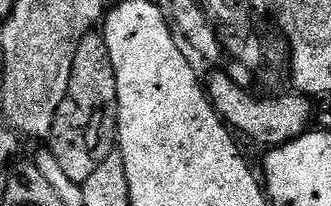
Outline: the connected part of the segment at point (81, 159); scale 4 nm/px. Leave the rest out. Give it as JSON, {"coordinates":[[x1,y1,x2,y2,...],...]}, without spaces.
{"coordinates":[[104,35,85,36,83,42,79,42,79,50,75,50,71,82,55,114,52,140,51,151,59,166,63,166,63,174,79,185,91,178,108,156,114,155,117,144,117,79]]}

